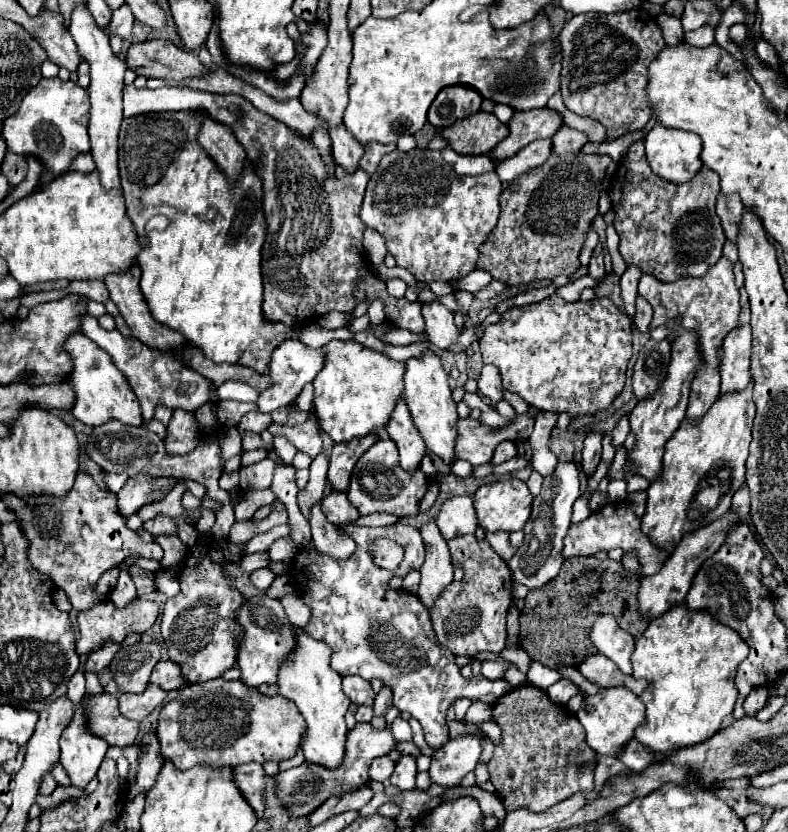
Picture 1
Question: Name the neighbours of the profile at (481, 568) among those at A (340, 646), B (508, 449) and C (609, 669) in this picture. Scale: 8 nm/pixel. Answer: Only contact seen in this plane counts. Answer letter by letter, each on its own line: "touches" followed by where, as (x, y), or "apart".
A: touches (435, 634)
B: apart
C: apart

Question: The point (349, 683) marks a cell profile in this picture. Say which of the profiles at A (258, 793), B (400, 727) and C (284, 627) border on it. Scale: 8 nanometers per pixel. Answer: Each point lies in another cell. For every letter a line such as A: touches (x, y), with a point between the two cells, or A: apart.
A: apart
B: apart
C: apart

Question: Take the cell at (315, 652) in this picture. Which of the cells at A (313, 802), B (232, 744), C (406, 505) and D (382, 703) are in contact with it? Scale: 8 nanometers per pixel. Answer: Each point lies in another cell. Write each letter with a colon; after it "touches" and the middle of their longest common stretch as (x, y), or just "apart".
A: touches (342, 759)
B: touches (298, 712)
C: apart
D: apart

